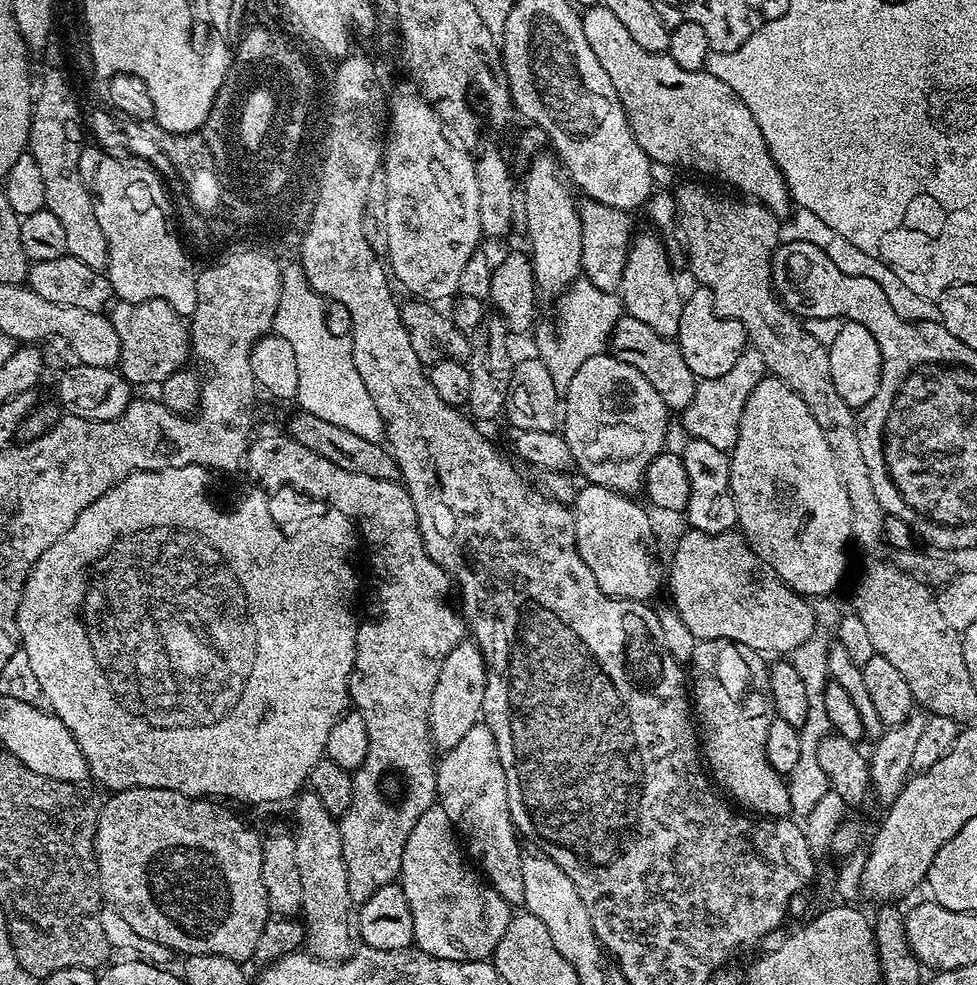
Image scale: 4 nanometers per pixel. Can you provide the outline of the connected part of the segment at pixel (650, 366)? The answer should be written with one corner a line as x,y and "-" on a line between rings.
624,314
613,329
610,339
611,355
616,356
622,362
634,366
646,378
654,390
662,398
662,402
673,413
680,414
690,402
696,393
698,378
686,366
686,358
682,358
682,350
675,339
660,336
646,322
640,322
638,318

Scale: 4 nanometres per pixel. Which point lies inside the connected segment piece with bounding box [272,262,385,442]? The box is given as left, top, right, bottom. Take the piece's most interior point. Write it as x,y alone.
329,386

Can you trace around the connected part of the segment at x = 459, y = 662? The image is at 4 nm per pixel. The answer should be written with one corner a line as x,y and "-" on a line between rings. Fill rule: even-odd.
475,642
458,643
450,654
446,654
446,662
442,662
442,670
438,670
438,682
434,682
434,694
428,707
428,735
433,749
445,753
458,746
462,737
481,719
487,677
488,665

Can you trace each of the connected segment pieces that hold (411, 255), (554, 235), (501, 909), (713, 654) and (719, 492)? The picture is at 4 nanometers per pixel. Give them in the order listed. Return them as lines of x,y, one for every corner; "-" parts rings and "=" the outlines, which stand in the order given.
411,91
391,97
390,115
386,120
386,143
382,157
382,173
388,188
386,233
389,244
386,260
391,275
400,279
408,294
425,302
440,302
436,300
457,295
462,270
481,247
476,161
464,153
467,151
459,143
450,139
446,126
440,121
440,114
433,110
419,91
=
535,155
526,174
526,182
522,184
522,216
526,218
526,230
530,240
530,259
536,275
536,283
548,292
563,293
575,284
581,275
580,259
582,258
582,226
580,225
580,209
578,200
572,197
574,188
566,179
566,172
555,155
=
438,806
426,809
418,822
414,822
414,830
410,830
410,838
406,838
398,883
404,889
414,922
415,947
439,960
488,960
495,953
498,942
502,942
502,934
506,934
506,926
514,915
513,909
494,891
492,885
470,867
450,818
446,818
446,810
=
733,640
699,641
690,661
692,667
692,672
690,668
690,700
694,705
694,720
698,725
698,740
702,745
702,756
711,779
741,809
760,818
784,818
792,811
788,786
785,777
775,772
766,758
766,733
770,731
774,709
772,695
768,689
769,665
766,660
764,664
764,660
765,657
761,653
=
685,439
682,455
686,474
690,478
690,502
686,509
689,529
706,534
722,534
731,532
737,527
736,503
730,486
729,453
718,446
710,446
710,442

